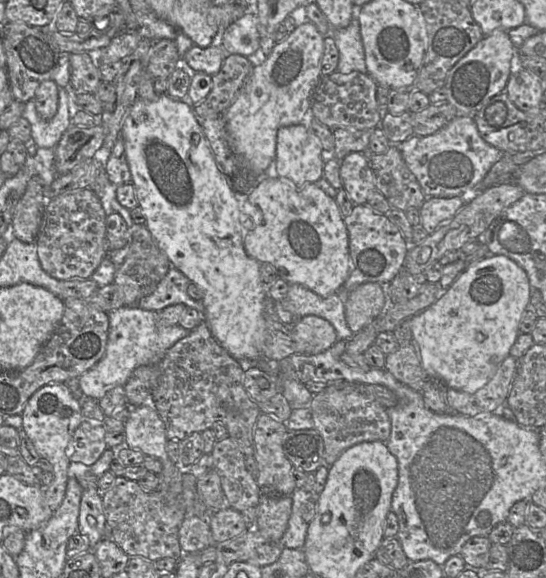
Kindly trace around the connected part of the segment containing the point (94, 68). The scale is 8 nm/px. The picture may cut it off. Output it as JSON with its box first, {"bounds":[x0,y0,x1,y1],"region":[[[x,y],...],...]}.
{"bounds":[70,53,101,94],"region":[[[87,53],[70,54],[70,87],[76,94],[93,93],[101,82],[99,66]]]}

